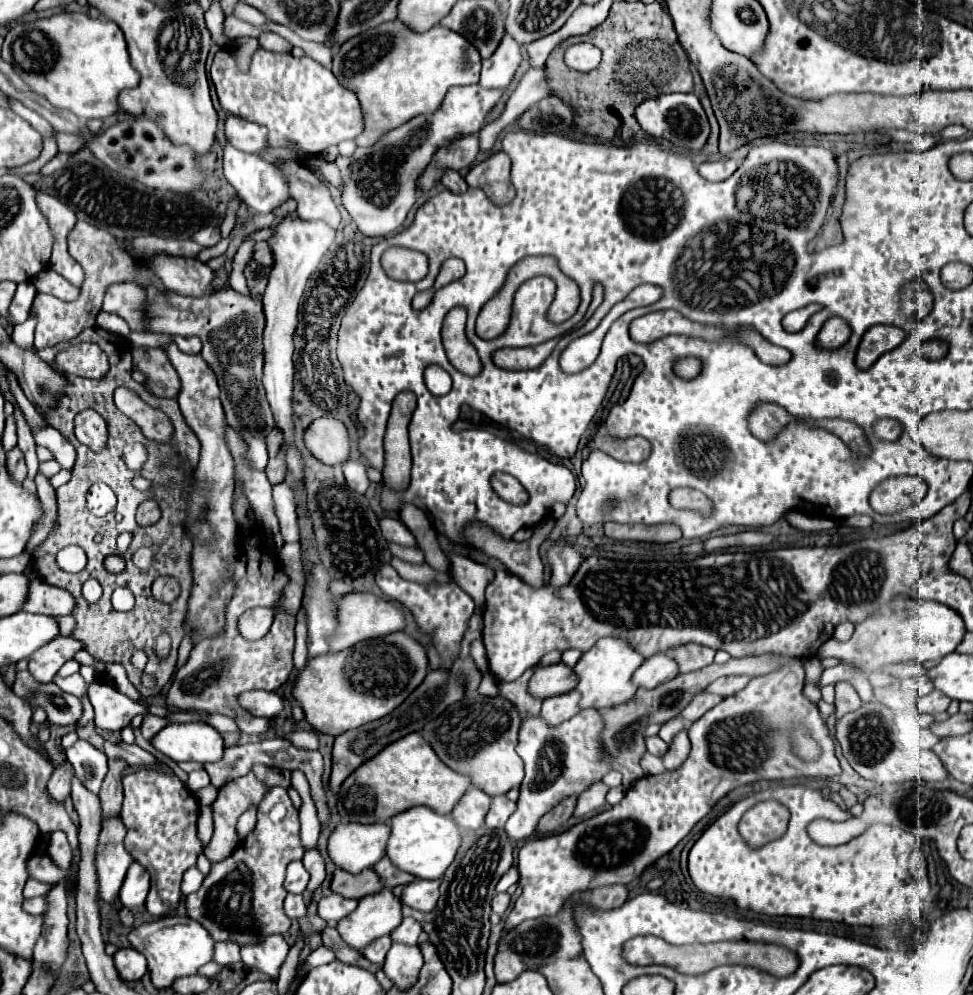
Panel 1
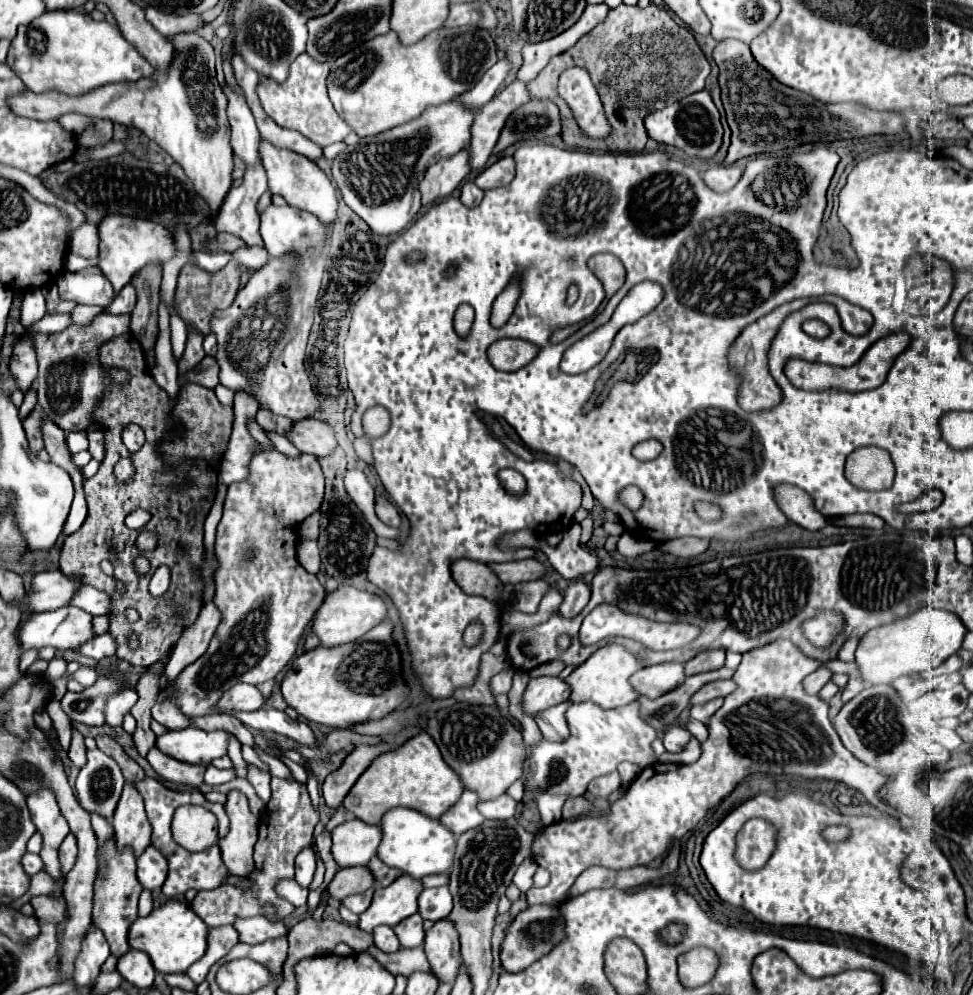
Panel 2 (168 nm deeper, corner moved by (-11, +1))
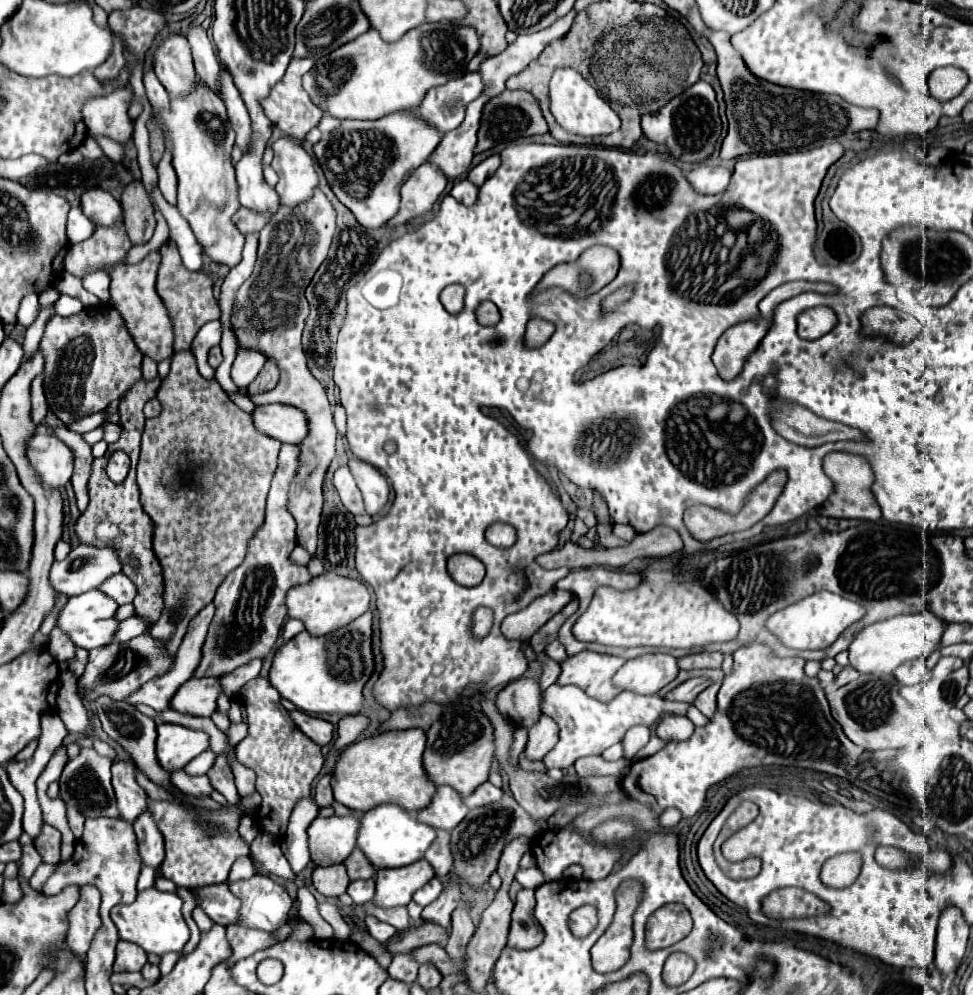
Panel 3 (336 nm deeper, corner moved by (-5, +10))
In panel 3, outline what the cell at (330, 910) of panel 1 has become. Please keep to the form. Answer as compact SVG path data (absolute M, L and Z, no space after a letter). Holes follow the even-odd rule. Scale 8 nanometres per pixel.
M354 880L348 886L348 894L354 900L354 904L366 904L374 896L374 880Z

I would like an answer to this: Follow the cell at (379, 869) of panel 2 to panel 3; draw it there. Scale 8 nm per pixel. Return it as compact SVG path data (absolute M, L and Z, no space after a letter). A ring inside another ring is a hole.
M356 848L354 854L350 854L346 860L344 860L344 866L348 870L348 876L350 880L360 880L360 878L374 878L374 874L378 872L378 868L372 866L372 862L362 856L362 850Z

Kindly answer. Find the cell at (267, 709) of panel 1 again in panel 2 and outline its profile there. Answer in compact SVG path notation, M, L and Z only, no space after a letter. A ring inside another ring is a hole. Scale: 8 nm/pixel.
M238 683L236 687L230 687L224 691L224 695L218 699L216 707L226 713L226 711L258 711L264 703L264 695L248 685L248 683Z

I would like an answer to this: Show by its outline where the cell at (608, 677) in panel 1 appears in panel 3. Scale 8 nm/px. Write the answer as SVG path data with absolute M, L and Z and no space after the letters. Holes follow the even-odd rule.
M584 650L562 662L562 674L558 676L558 684L574 684L582 688L588 696L600 702L608 702L620 692L620 688L614 686L612 676L624 666L624 662L626 660L618 656Z

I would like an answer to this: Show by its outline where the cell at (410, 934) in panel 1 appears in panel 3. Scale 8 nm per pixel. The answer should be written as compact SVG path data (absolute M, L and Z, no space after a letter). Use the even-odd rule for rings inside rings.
M370 902L364 904L364 908L366 908L366 914L372 914L372 916L376 916L376 918L382 920L382 922L392 924L398 932L404 932L404 930L408 930L408 928L412 926L406 908L390 908L390 910L382 910L382 908L374 908Z

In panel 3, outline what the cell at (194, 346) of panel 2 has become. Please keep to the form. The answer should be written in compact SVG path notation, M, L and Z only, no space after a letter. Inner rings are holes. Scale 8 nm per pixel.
M190 350L174 352L170 374L162 380L156 396L162 412L146 420L142 434L142 452L138 462L138 486L144 512L154 520L154 552L164 570L164 612L152 626L150 636L160 640L166 652L174 654L186 634L188 622L212 602L222 578L246 558L248 542L264 522L266 494L280 442L254 428L252 416L242 412L216 380L204 380L198 374L196 358Z

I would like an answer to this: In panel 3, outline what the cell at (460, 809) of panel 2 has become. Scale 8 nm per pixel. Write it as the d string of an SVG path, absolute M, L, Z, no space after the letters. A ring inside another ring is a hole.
M438 786L438 794L432 798L428 808L418 812L418 820L434 828L452 830L462 822L466 814L468 814L468 808L462 796L450 786Z

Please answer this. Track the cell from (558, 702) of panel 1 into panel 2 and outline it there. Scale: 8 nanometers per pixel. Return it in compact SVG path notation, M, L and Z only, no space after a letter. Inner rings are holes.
M560 703L560 705L554 705L546 711L542 711L540 715L536 715L536 723L544 735L544 739L548 741L566 741L570 731L568 731L568 725L566 725L566 719L564 719L564 711L566 711L568 703Z

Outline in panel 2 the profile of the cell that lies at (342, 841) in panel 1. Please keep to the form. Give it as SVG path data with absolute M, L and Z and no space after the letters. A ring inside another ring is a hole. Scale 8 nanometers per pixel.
M350 819L332 829L332 857L338 867L366 865L380 845L380 827Z

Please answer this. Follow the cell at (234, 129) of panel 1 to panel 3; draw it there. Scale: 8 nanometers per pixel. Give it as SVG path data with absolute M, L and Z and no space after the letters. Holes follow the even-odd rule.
M284 136L272 144L274 160L272 168L280 176L276 192L280 202L286 206L298 206L314 196L318 188L318 174L310 154L302 148L300 142Z

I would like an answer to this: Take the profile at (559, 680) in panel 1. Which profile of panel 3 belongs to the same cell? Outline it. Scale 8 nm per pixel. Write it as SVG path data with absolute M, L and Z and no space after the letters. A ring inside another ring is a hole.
M516 678L496 696L498 710L514 724L530 728L542 716L542 690L534 678Z

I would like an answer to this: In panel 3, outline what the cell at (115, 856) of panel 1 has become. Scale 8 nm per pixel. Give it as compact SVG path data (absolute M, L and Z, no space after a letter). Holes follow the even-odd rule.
M116 760L112 766L112 786L116 792L120 818L134 822L146 808L146 792L136 784L134 762Z

